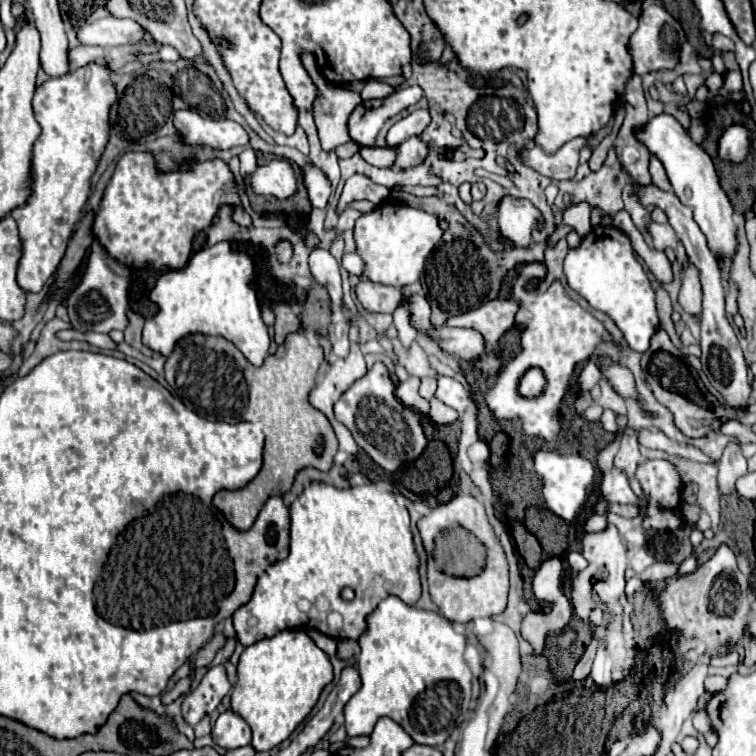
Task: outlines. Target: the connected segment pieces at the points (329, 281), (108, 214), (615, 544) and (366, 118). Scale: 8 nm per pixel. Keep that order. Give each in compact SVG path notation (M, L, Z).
M314 248L308 256L308 264L314 280L328 290L334 306L340 306L342 286L340 286L340 272L336 266L336 258L324 248Z
M126 152L104 190L92 232L110 256L130 270L144 266L178 270L190 260L194 234L212 224L220 206L232 208L232 218L238 226L252 226L252 216L244 210L234 174L224 160L184 160L178 172L162 172L156 168L152 152Z
M608 522L608 526L600 532L586 532L584 538L582 538L582 554L584 558L588 558L588 568L584 568L574 584L572 584L572 594L570 594L570 602L572 602L572 608L576 612L576 616L580 616L582 620L588 620L588 614L590 610L596 606L590 598L592 592L596 592L600 596L602 602L606 602L614 614L614 624L610 626L608 632L602 634L606 646L614 652L614 658L618 664L622 664L624 660L624 650L620 650L620 642L622 642L622 634L620 634L620 620L622 620L622 606L618 604L618 598L624 594L624 570L626 570L626 548L624 548L624 542L616 530L616 526L612 522Z
M400 86L394 94L382 100L372 100L372 102L362 102L352 116L348 118L348 132L352 140L360 146L376 146L376 136L386 124L386 120L394 118L402 110L418 104L422 98L420 86Z

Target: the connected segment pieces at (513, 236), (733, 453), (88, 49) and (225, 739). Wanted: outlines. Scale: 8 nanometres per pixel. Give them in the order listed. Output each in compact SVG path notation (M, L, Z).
M504 196L498 202L498 228L500 228L500 234L502 234L504 240L510 240L516 248L528 248L532 230L538 224L538 220L540 220L540 210L530 200L524 200L524 198L518 200L518 198L512 198L512 196Z
M730 442L718 462L720 472L718 472L718 488L720 494L728 494L734 490L734 482L748 472L746 468L746 458L742 454L742 448L738 442Z
M78 46L78 48L72 48L68 50L68 66L72 70L80 68L80 66L86 66L88 62L94 62L94 60L102 60L104 58L104 48L100 46Z
M232 710L220 714L212 726L212 740L226 750L246 746L250 744L250 738L250 726Z

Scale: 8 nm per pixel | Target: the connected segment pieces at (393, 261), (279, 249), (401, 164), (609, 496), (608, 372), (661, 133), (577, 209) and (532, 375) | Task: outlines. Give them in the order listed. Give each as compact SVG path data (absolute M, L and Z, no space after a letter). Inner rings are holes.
M382 202L374 212L364 214L356 220L354 240L356 252L364 258L364 276L376 284L386 286L410 286L420 278L428 254L442 238L442 228L438 218L422 210L400 206L398 202Z
M278 240L276 246L274 246L274 254L276 254L276 260L282 262L282 264L288 264L292 260L292 244L288 240Z
M418 136L408 138L400 146L396 146L396 160L392 164L392 170L408 170L412 166L418 166L428 154L428 144L422 142Z
M612 468L610 472L606 472L602 476L602 484L600 484L602 496L608 502L616 502L616 504L632 504L637 505L639 508L644 506L641 497L634 496L634 492L628 486L628 478L626 472L620 468Z
M602 362L602 374L608 378L608 382L612 384L612 388L620 394L620 396L634 396L636 398L636 390L634 390L634 378L632 372L620 364L612 364L612 362Z
M668 114L654 116L648 122L648 126L638 134L638 138L664 164L674 194L680 198L680 202L684 206L688 206L692 210L696 224L700 226L702 234L708 240L710 252L716 256L718 262L730 264L734 260L734 254L738 252L738 230L734 224L734 208L732 208L730 198L726 196L726 192L720 186L716 168L714 168L710 156L696 142L692 142L692 138L680 126L680 122Z
M578 204L578 206L568 206L564 210L564 216L562 216L564 224L572 226L578 236L586 236L592 226L590 226L590 206L588 204Z
M528 368L520 378L520 394L526 398L540 396L544 386L546 386L546 378L540 368Z

